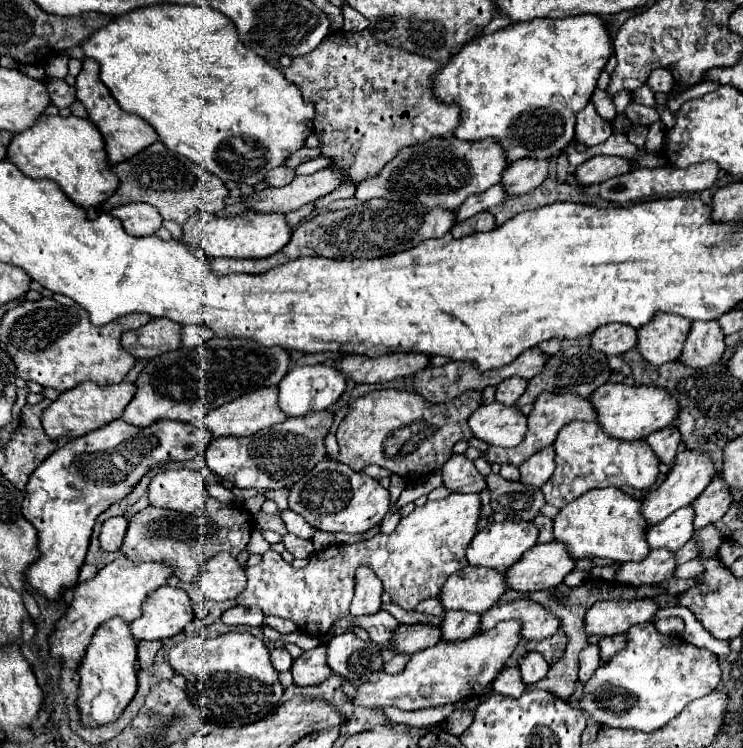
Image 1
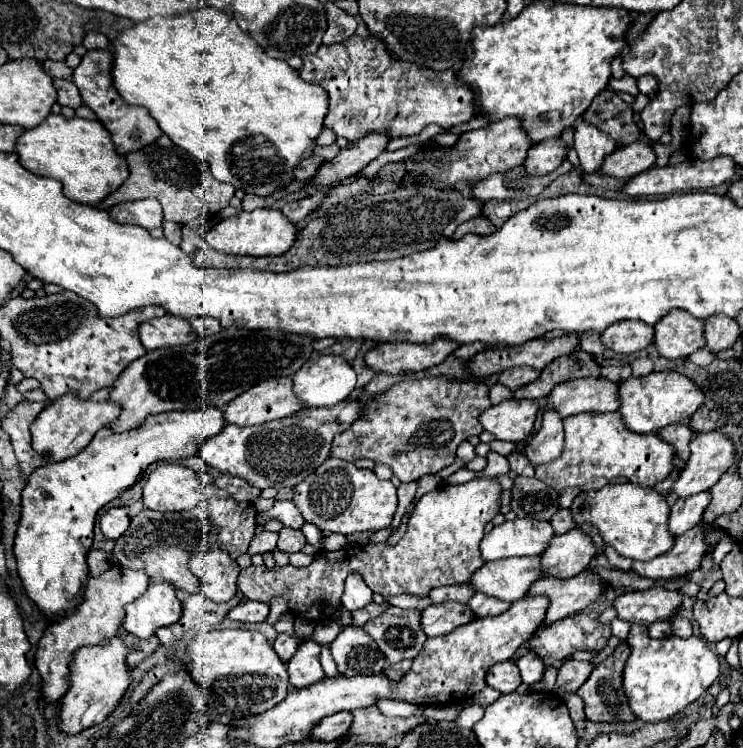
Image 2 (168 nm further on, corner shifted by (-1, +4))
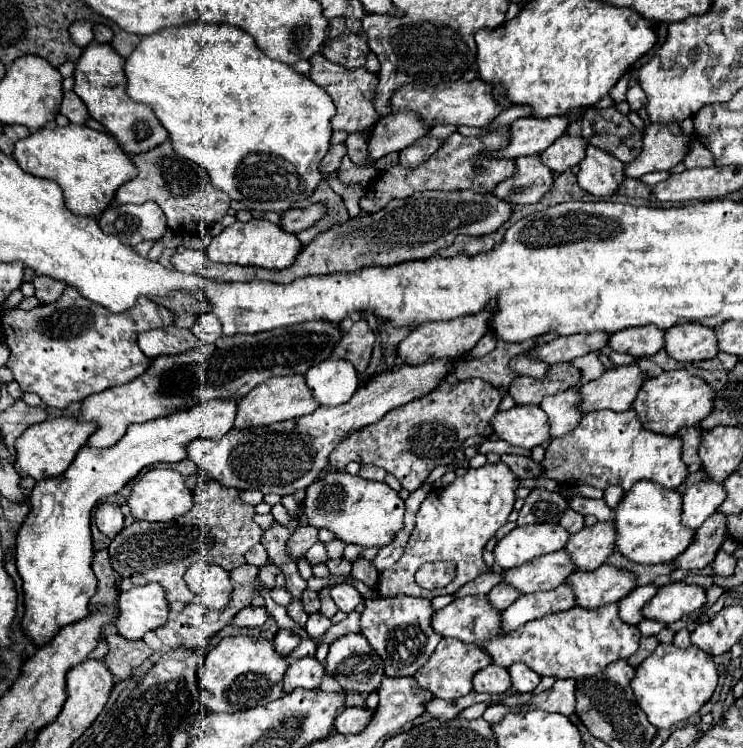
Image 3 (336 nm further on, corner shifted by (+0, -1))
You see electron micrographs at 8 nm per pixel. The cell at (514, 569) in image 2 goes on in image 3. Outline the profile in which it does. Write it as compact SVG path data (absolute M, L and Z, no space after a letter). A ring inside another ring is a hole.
M561 549L551 555L543 555L535 561L529 561L521 567L505 571L503 581L519 589L521 593L535 593L535 591L547 591L563 585L573 571L575 565L569 553Z

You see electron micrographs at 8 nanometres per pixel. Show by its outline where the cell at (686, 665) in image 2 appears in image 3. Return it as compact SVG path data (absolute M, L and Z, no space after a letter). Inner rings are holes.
M659 643L635 671L631 681L639 707L647 713L649 723L657 729L671 729L673 725L695 715L713 695L717 687L717 667L711 655L701 653L697 647L677 649L673 643Z

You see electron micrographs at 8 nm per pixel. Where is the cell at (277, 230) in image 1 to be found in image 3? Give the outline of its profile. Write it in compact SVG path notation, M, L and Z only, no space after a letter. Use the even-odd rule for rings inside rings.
M251 219L249 223L235 221L233 225L225 227L221 235L217 235L209 247L207 255L211 261L217 263L237 263L237 265L253 265L253 267L265 267L265 269L285 269L287 265L293 265L295 257L299 255L301 241L293 233L285 233L279 225L273 225L269 221Z

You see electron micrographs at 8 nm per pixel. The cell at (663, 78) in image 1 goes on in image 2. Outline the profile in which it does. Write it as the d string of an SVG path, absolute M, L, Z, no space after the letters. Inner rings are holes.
M642 76L638 80L638 88L642 94L656 94L656 88L658 88L658 80L654 76Z

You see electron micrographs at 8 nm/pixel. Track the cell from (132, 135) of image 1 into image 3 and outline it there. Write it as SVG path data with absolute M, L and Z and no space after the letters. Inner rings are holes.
M91 41L83 49L75 65L73 91L83 99L83 103L89 109L89 115L109 129L109 133L117 139L117 143L125 153L145 153L161 145L163 141L167 141L169 133L161 125L161 121L155 117L149 105L131 101L131 97L127 95L127 79L125 79L123 67L125 67L125 57L115 53L115 49L109 43Z

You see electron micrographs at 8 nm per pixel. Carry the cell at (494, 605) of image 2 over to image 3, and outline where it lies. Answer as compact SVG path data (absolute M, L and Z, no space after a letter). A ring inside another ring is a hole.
M499 583L495 589L491 589L491 593L487 595L489 601L497 607L497 609L507 609L511 603L515 603L519 599L519 591L517 589L511 589L511 585L503 585Z

